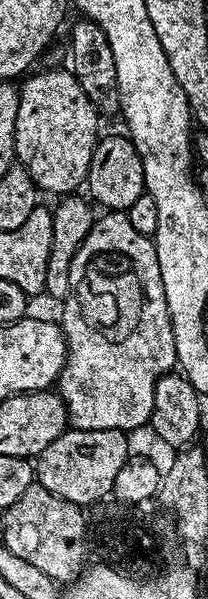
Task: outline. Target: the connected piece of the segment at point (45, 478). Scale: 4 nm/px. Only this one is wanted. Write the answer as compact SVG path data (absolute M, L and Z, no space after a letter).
M69 429L63 431L54 441L50 441L50 445L46 445L46 449L42 449L42 453L35 456L34 479L39 486L50 489L50 493L65 499L67 495L72 495L72 487L76 487L76 475L80 475L80 479L84 479L84 483L100 483L100 487L112 487L118 471L129 458L127 434L123 431L115 431L114 429L98 429L97 431Z

